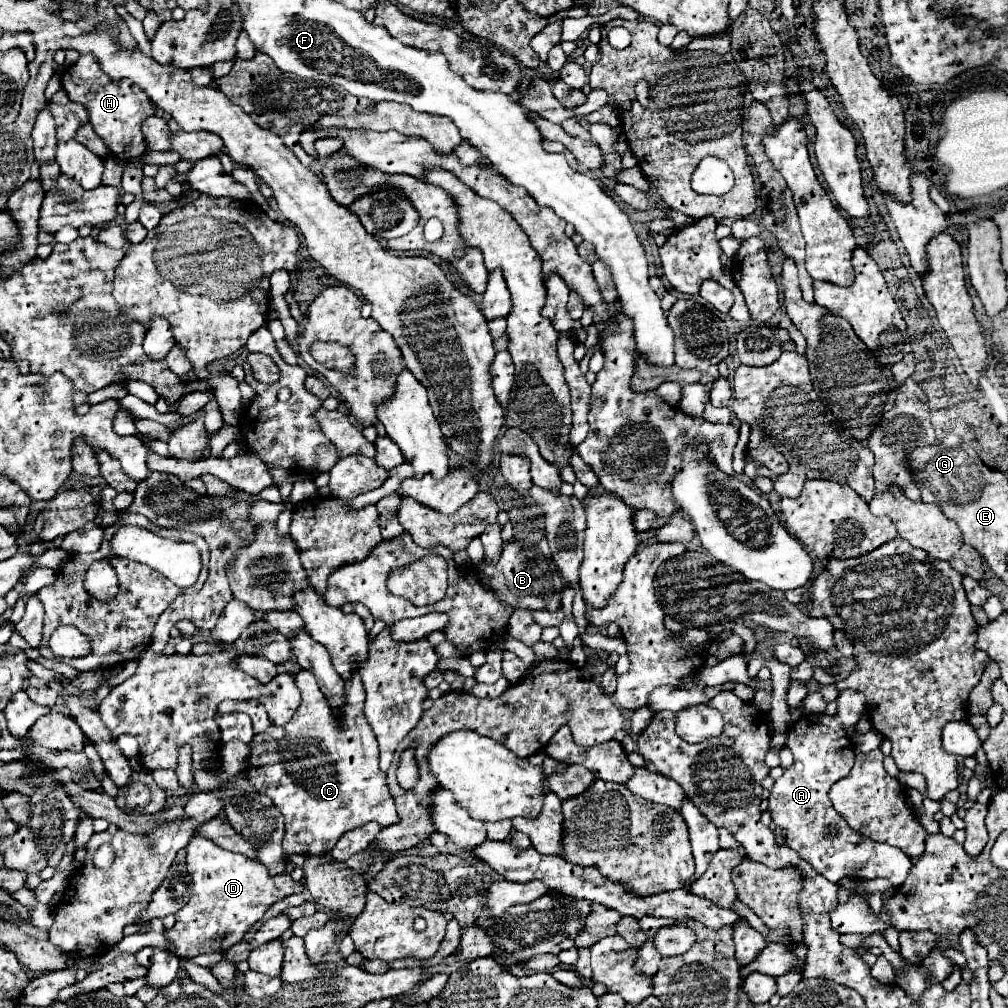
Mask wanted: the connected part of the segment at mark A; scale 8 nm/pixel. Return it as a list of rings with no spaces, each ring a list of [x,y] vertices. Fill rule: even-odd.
[[[844,689],[838,697],[836,717],[830,717],[826,713],[802,715],[790,727],[786,747],[794,755],[794,765],[788,767],[784,775],[776,779],[774,787],[770,789],[772,795],[768,799],[768,811],[774,827],[784,831],[786,845],[794,849],[802,859],[806,859],[828,881],[838,883],[842,877],[850,879],[886,877],[896,887],[900,887],[900,883],[904,883],[912,867],[910,857],[898,847],[866,839],[858,831],[850,829],[848,823],[842,819],[842,815],[836,813],[836,809],[832,807],[832,801],[828,799],[830,787],[838,779],[846,777],[854,765],[854,747],[842,727],[858,723],[864,711],[866,711],[864,695],[854,689]],[[830,827],[836,829],[838,835],[830,837],[828,835]]]

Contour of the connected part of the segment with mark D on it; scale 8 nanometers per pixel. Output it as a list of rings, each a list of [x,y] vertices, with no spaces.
[[[202,835],[190,839],[186,867],[192,877],[192,895],[184,909],[176,913],[176,925],[166,931],[172,953],[184,957],[228,951],[244,939],[250,925],[262,919],[272,903],[304,891],[302,881],[294,881],[286,873],[272,877],[260,861],[226,851]]]

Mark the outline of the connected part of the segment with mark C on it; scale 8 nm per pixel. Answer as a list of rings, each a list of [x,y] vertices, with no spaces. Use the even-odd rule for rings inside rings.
[[[300,671],[296,675],[296,685],[302,693],[302,703],[298,707],[298,711],[294,713],[294,717],[284,725],[284,727],[276,727],[270,725],[268,731],[256,735],[250,743],[252,747],[252,755],[250,757],[264,757],[264,761],[252,763],[246,771],[248,781],[264,795],[268,795],[276,809],[284,815],[286,819],[286,835],[282,841],[282,849],[286,855],[322,855],[326,851],[330,851],[336,841],[356,829],[362,827],[370,821],[376,821],[380,827],[388,827],[394,825],[396,821],[400,821],[398,811],[394,807],[394,797],[388,791],[388,783],[386,783],[386,773],[380,771],[378,767],[378,743],[376,743],[376,735],[372,731],[372,727],[368,725],[366,717],[364,717],[364,685],[360,683],[358,673],[352,675],[352,679],[346,683],[346,707],[342,709],[342,727],[338,725],[338,721],[332,717],[332,709],[328,707],[328,701],[324,699],[322,691],[316,685],[316,679],[310,671]],[[306,829],[310,831],[316,841],[310,847],[304,847],[298,843],[296,835]]]

